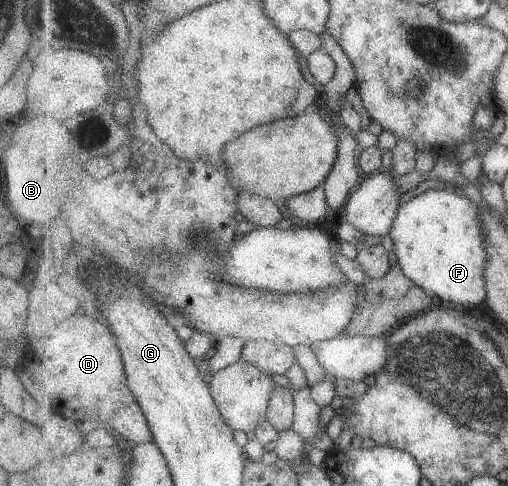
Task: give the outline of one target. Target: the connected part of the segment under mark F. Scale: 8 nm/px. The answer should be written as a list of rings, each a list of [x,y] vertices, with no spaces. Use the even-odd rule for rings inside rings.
[[[425,190],[400,206],[389,237],[400,267],[416,285],[457,308],[487,301],[489,243],[479,203],[448,190]]]

